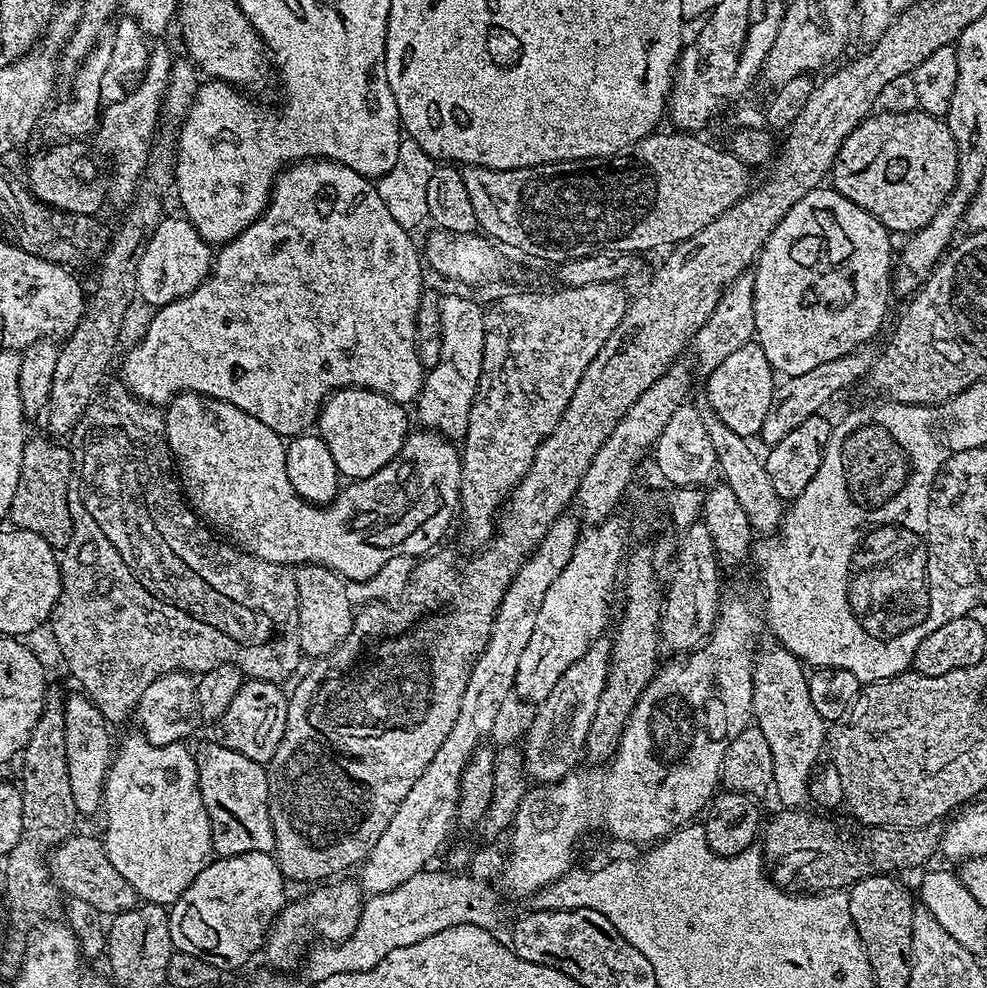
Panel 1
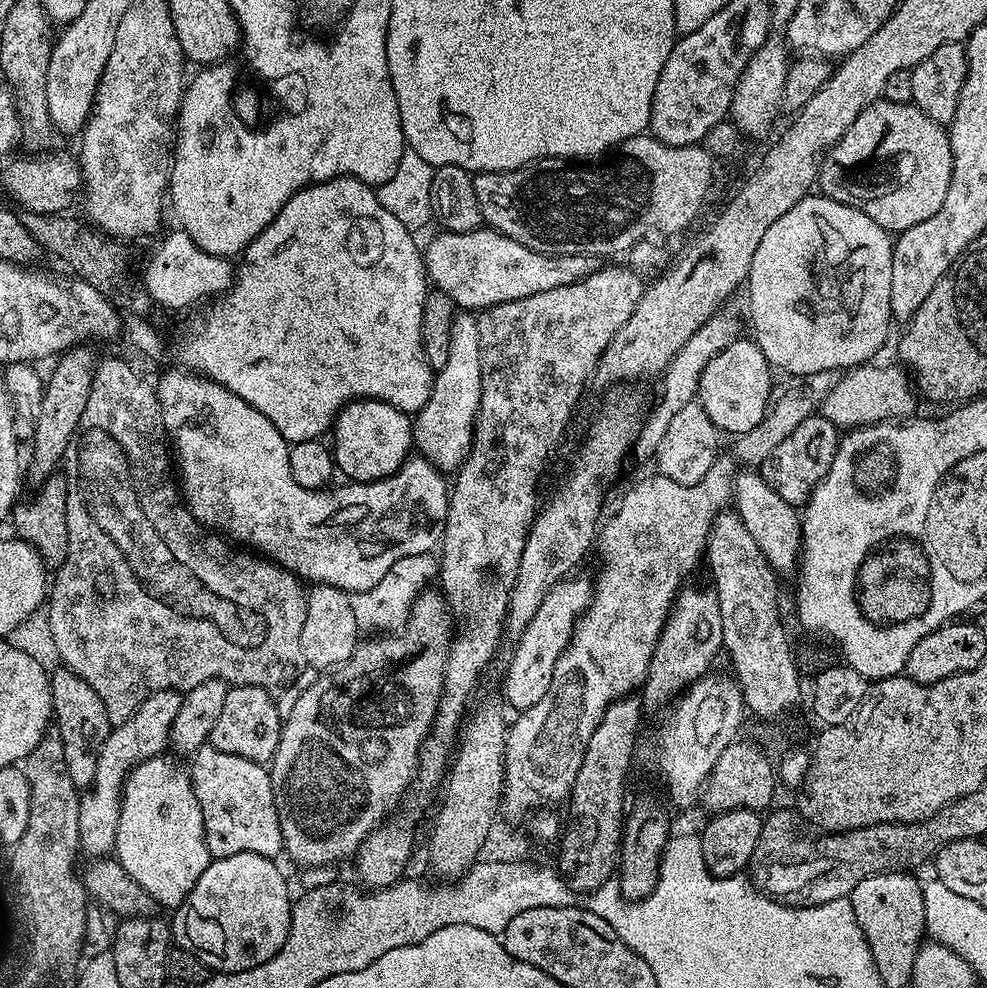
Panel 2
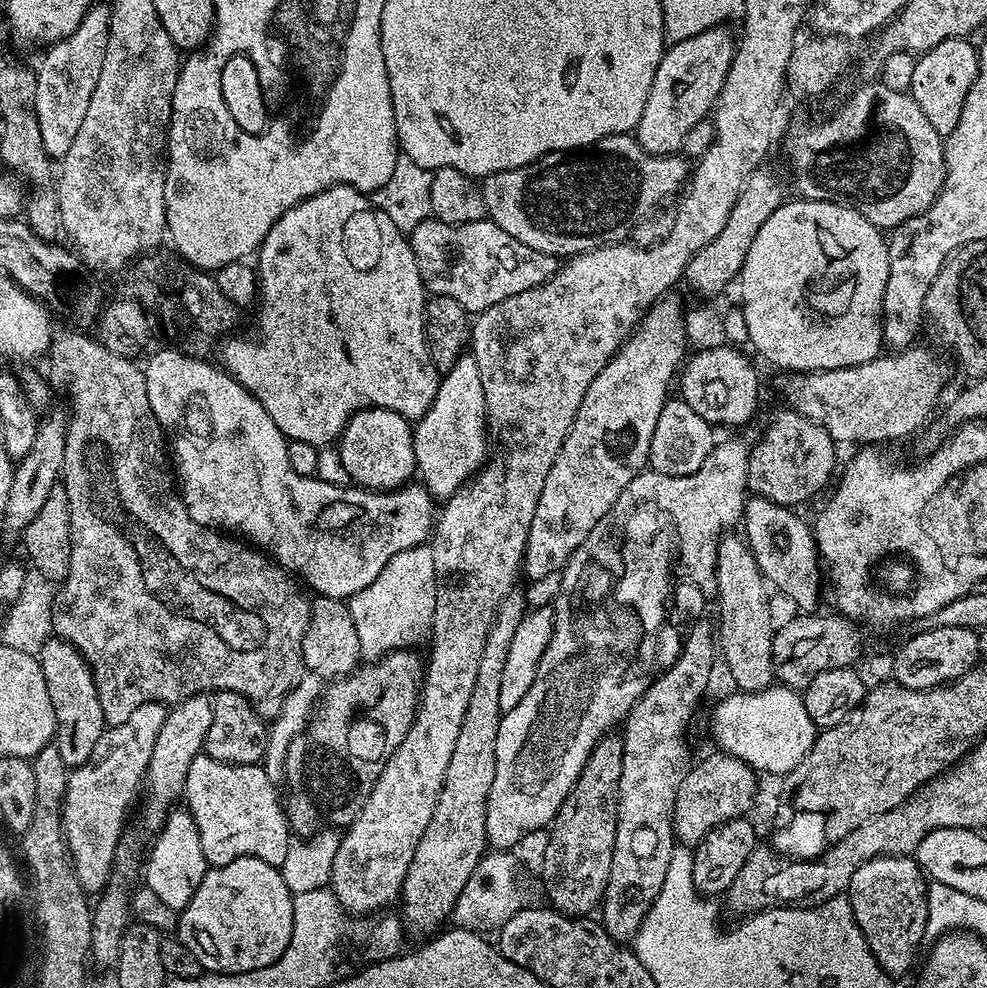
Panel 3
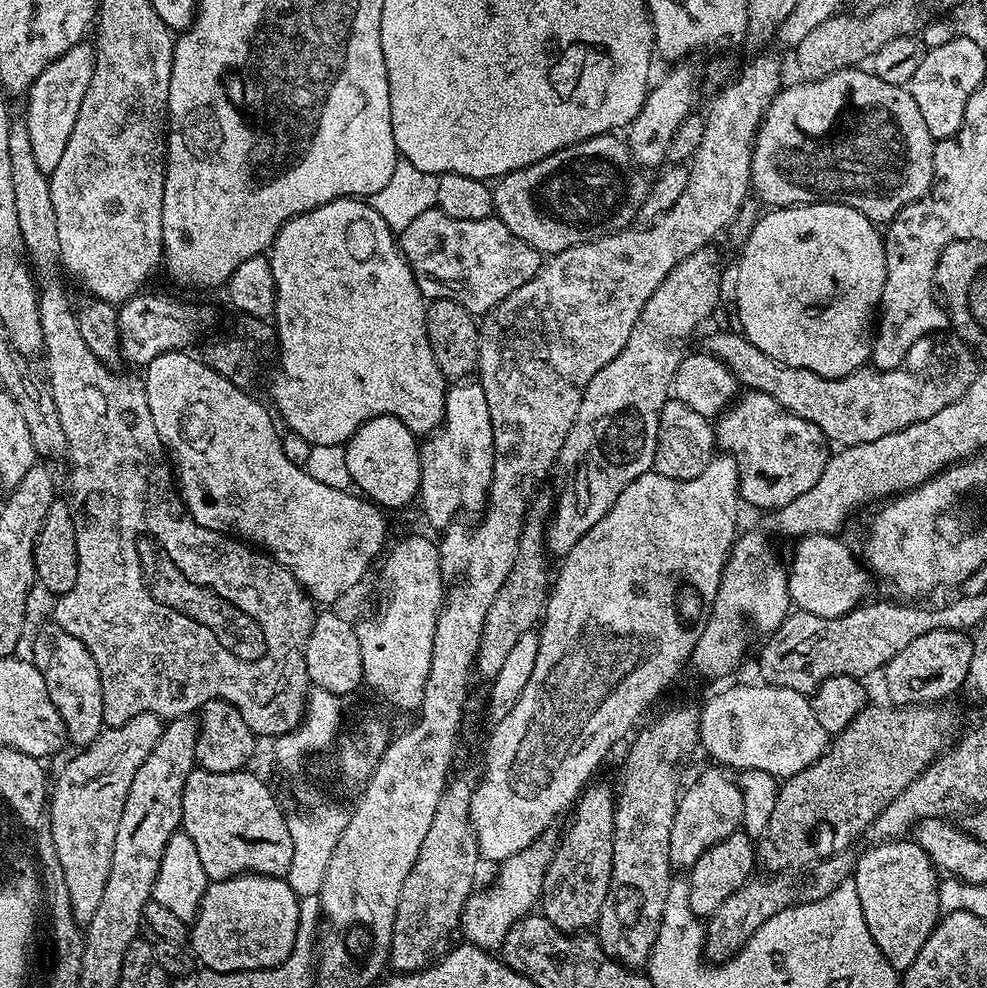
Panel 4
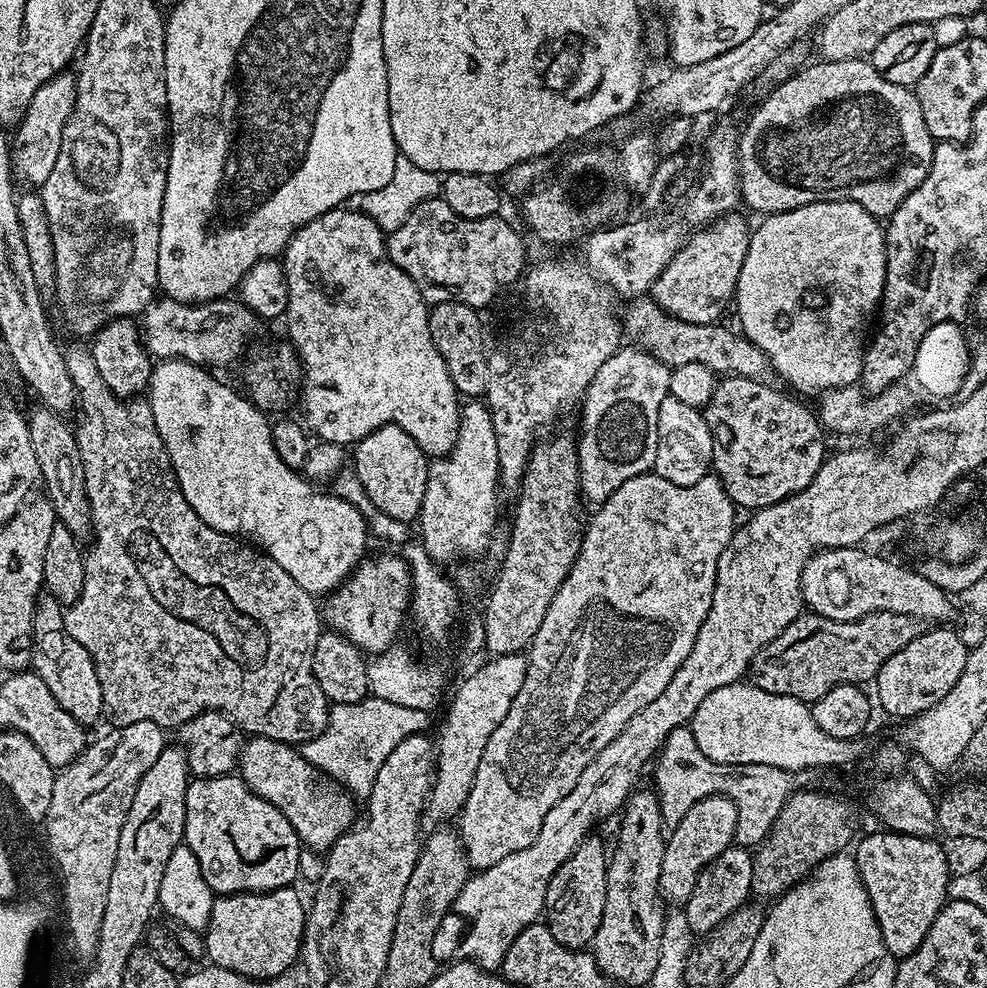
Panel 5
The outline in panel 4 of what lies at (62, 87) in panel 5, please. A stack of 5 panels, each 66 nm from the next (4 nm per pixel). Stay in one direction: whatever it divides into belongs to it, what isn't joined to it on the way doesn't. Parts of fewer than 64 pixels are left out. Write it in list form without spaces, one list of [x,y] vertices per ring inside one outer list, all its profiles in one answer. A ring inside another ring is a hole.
[[[81,42],[70,46],[62,58],[50,62],[50,66],[38,74],[26,93],[28,109],[22,116],[22,123],[30,134],[30,147],[43,172],[50,174],[54,171],[66,150],[66,142],[70,142],[70,133],[74,130],[74,122],[78,122],[78,110],[82,110],[82,98],[86,98],[95,65],[96,50],[91,43]]]

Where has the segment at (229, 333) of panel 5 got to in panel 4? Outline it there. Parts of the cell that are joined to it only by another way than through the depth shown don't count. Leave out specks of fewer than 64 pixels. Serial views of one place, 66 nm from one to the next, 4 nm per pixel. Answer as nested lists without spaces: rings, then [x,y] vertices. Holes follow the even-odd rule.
[[[147,292],[131,296],[118,308],[120,354],[125,361],[146,366],[158,358],[158,354],[191,349],[191,344],[199,345],[205,339],[203,336],[216,324],[215,310],[204,304],[183,304],[172,296]]]

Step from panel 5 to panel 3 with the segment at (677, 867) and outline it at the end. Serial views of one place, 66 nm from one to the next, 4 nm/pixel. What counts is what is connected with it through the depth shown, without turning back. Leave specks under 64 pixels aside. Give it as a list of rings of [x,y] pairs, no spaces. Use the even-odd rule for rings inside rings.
[[[713,750],[705,760],[689,767],[688,773],[676,791],[672,830],[675,839],[684,846],[695,846],[710,830],[731,820],[739,820],[749,815],[756,800],[756,777],[754,769],[744,761],[732,757],[730,753]]]

